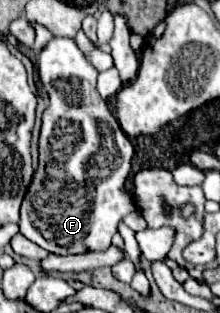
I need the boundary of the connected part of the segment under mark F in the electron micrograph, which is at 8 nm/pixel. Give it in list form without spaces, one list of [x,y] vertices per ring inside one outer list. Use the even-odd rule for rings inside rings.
[[[72,38],[50,40],[50,44],[38,54],[38,74],[50,102],[42,114],[42,128],[38,138],[38,168],[34,170],[32,184],[24,196],[20,210],[20,234],[52,254],[108,250],[118,222],[126,214],[136,210],[134,198],[124,188],[132,168],[134,148],[126,132],[120,128],[118,120],[108,110],[106,100],[96,90],[98,70],[86,60]]]

